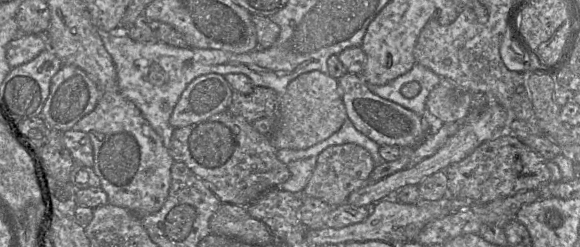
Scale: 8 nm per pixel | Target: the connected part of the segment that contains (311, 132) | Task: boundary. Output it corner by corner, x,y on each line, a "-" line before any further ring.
320,71
304,73
294,79
280,96
274,127
268,135
277,149
306,149
338,131
347,118
338,80

